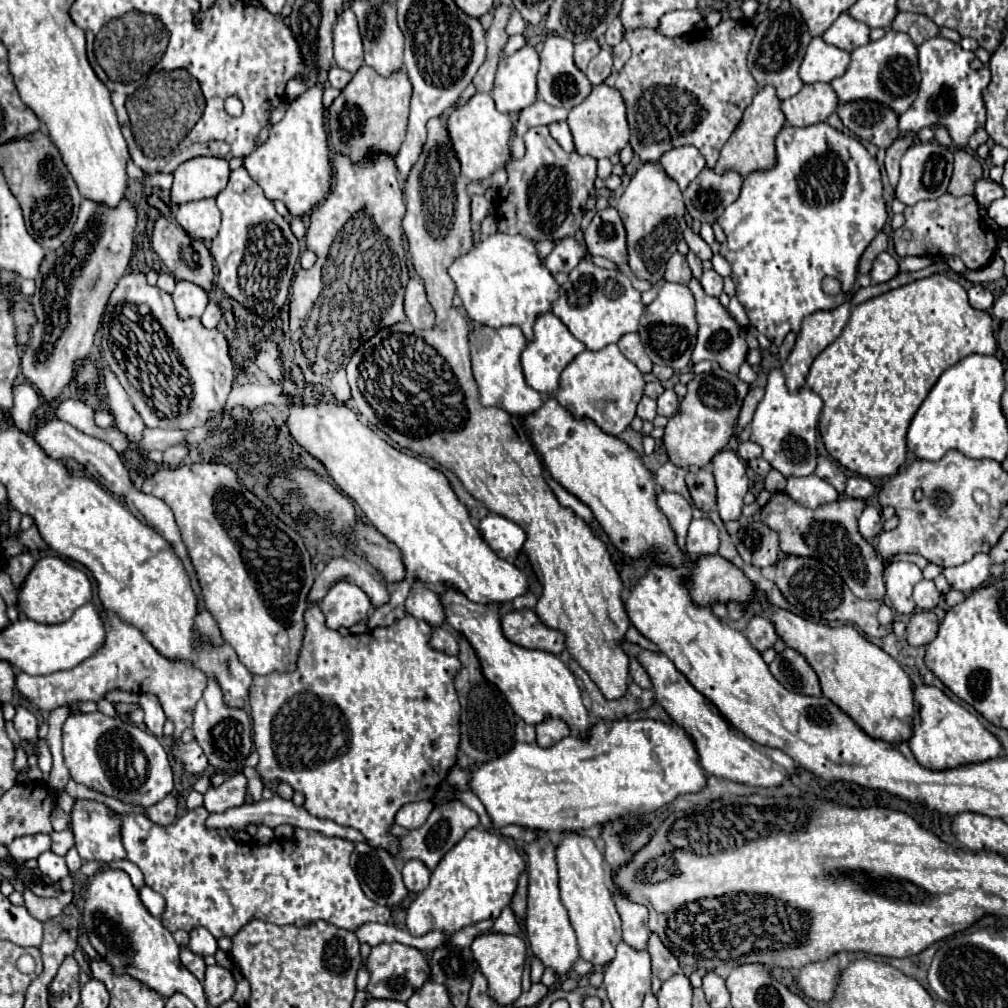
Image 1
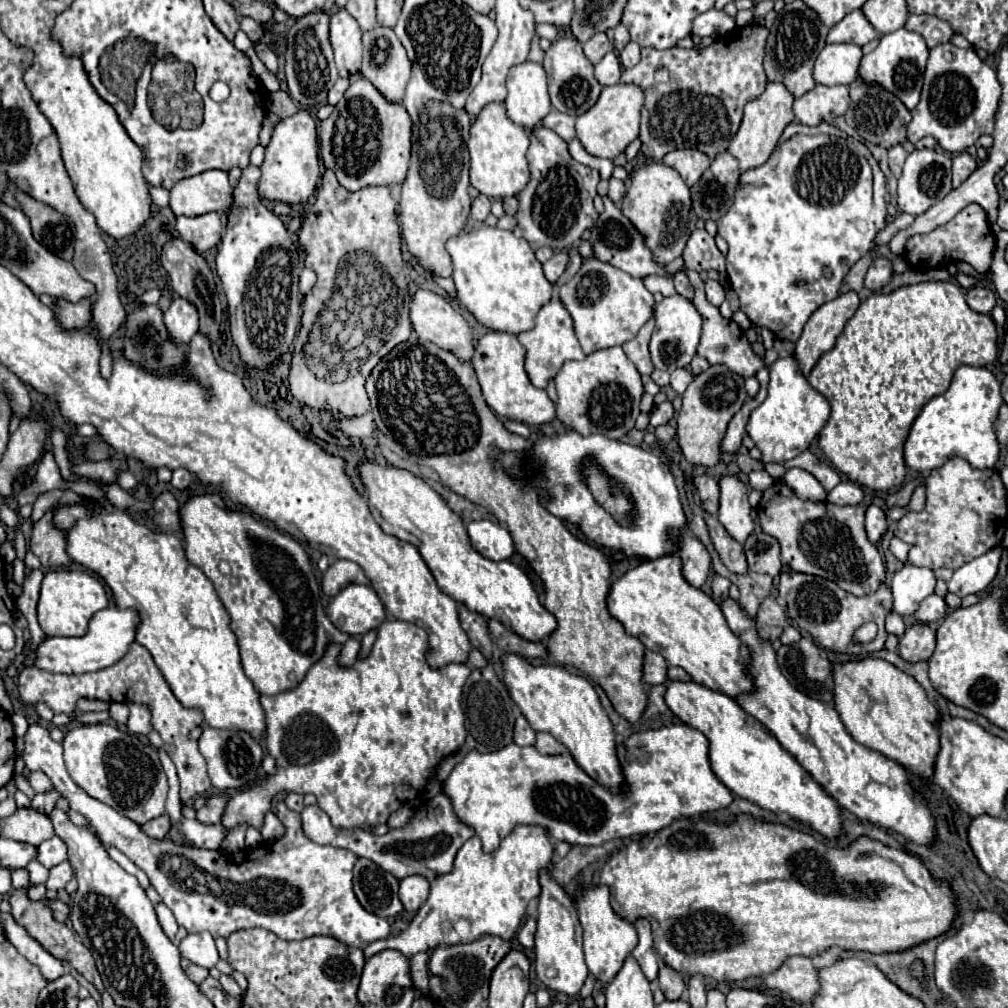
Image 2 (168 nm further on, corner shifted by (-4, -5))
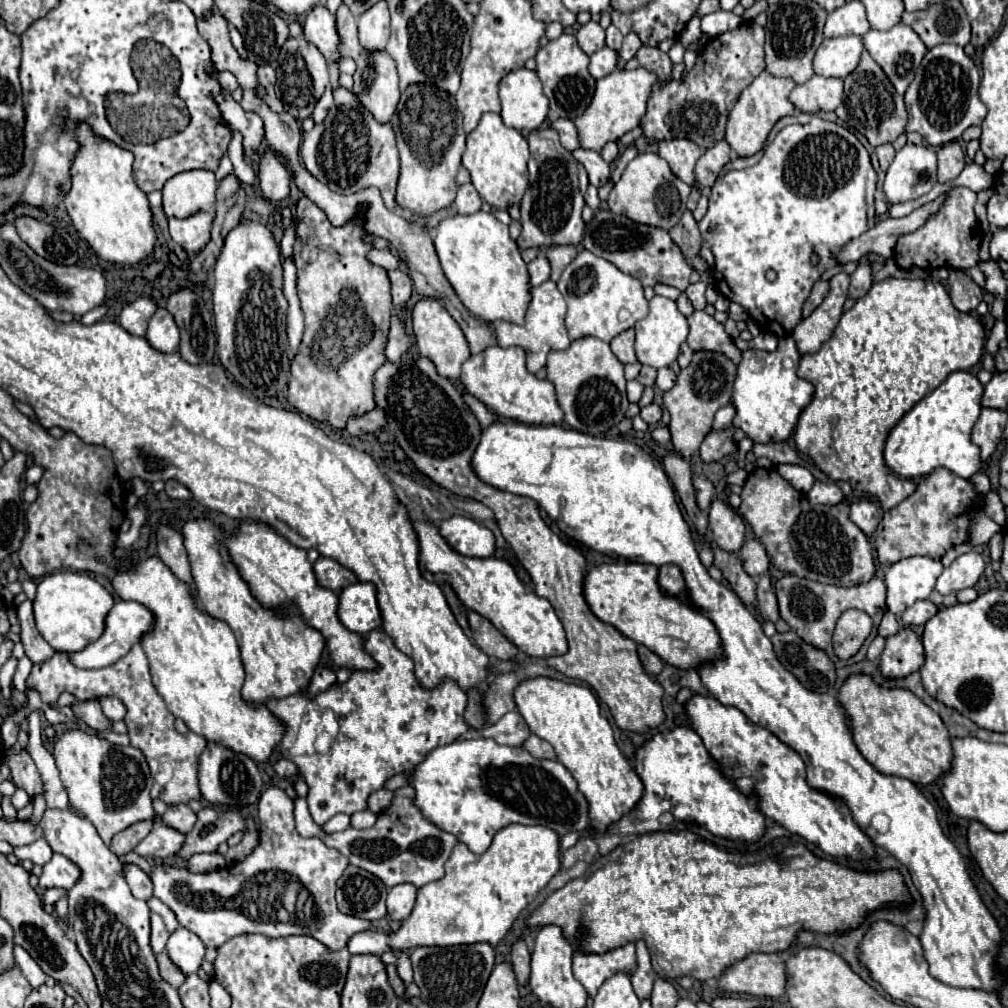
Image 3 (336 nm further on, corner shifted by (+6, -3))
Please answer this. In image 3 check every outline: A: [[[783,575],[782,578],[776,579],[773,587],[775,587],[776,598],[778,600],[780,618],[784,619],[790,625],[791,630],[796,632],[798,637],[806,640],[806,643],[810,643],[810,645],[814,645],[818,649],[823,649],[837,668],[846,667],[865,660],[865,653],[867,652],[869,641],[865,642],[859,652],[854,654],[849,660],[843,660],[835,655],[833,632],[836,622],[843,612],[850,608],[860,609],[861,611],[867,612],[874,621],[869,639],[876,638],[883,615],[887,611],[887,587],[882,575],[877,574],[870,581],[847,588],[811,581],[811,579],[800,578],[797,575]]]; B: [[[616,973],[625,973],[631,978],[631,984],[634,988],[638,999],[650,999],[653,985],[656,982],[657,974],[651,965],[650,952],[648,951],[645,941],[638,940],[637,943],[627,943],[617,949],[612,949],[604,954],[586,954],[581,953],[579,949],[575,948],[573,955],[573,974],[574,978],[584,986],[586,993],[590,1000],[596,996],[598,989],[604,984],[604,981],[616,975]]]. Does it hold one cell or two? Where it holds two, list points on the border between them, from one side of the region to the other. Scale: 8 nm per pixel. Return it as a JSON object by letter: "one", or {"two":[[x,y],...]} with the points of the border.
{"A":"one","B":{"two":[[635,944],[636,966],[631,972],[631,976]]}}

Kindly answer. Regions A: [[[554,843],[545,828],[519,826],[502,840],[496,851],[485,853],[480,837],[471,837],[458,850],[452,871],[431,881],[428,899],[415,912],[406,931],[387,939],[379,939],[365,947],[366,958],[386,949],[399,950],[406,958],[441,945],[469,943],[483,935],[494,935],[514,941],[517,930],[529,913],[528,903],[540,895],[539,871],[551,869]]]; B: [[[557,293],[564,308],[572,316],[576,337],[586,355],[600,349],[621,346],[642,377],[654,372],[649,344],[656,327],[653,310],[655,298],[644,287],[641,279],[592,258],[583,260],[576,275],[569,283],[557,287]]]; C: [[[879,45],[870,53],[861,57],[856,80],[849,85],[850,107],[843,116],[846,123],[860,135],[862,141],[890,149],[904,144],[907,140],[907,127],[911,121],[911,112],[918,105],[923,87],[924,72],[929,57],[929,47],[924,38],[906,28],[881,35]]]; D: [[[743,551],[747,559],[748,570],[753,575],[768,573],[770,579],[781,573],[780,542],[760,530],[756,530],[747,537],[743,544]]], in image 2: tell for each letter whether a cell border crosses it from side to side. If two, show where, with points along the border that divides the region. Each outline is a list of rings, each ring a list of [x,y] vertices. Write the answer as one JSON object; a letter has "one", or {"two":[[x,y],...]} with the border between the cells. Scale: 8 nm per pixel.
{"A":"one","B":{"two":[[653,314],[634,336],[620,345]]},"C":{"two":[[856,80],[881,86],[891,92],[911,111]]},"D":"one"}

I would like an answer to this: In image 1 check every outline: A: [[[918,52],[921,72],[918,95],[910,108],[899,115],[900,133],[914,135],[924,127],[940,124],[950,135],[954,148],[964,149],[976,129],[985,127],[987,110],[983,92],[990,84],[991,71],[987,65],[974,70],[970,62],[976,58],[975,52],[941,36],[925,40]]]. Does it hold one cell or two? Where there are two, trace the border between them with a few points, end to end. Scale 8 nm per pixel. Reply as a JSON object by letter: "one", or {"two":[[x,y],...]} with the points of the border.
{"A":"one"}

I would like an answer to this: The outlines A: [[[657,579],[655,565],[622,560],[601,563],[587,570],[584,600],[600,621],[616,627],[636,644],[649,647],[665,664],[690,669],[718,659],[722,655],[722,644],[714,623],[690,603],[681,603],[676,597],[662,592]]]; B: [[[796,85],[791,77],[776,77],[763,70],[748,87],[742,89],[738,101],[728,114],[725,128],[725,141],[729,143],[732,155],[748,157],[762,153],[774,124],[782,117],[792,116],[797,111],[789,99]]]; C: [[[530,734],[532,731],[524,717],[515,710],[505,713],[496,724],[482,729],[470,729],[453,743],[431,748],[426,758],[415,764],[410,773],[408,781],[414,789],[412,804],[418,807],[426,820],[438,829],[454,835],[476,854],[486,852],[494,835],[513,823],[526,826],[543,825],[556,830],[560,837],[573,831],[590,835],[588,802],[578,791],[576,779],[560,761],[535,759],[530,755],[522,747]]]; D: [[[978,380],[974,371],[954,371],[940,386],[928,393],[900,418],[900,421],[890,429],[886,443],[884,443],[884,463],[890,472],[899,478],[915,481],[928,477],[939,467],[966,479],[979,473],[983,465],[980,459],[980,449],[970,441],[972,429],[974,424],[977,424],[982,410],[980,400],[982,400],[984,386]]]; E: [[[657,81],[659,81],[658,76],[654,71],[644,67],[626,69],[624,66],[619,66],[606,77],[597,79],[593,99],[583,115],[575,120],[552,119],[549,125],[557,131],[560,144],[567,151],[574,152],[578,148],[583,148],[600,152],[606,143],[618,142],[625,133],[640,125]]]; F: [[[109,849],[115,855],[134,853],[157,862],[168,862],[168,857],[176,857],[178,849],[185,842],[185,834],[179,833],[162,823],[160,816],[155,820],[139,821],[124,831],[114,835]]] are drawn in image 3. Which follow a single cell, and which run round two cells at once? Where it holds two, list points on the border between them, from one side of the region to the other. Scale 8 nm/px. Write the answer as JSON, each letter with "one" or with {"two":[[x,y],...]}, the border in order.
{"A":"one","B":"one","C":{"two":[[459,740],[470,737],[490,737],[500,744],[521,746]]},"D":"one","E":{"two":[[573,120],[577,134],[580,147]]},"F":{"two":[[154,821],[147,835],[133,850]]}}

